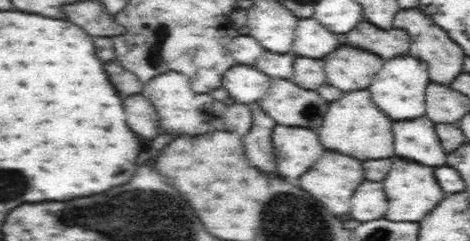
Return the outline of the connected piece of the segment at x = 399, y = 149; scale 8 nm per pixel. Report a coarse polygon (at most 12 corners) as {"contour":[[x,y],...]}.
{"contour":[[422,117],[394,127],[394,155],[446,165],[434,125]]}

